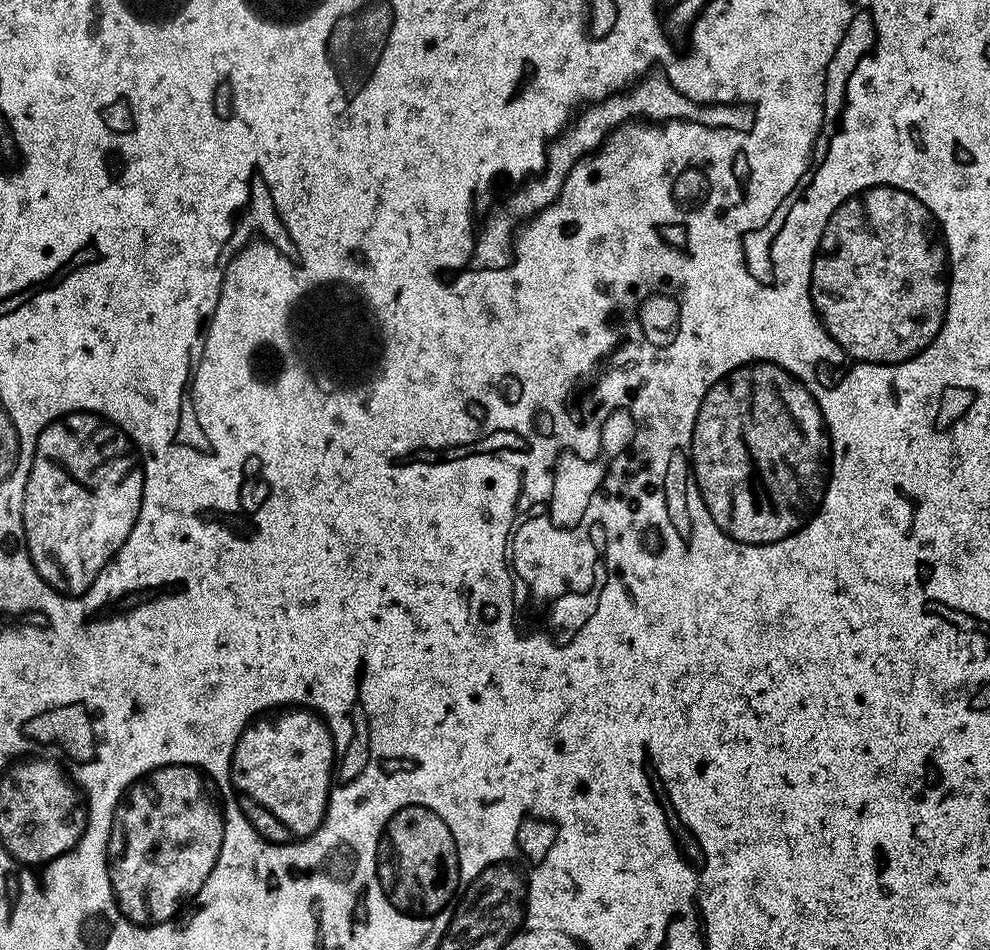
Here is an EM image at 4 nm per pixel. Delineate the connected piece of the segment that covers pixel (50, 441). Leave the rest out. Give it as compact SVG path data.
M69 412L66 416L59 416L51 424L45 426L36 439L36 449L32 455L32 465L26 478L26 490L24 491L24 505L22 506L22 518L24 519L24 541L28 543L28 553L36 573L44 579L49 586L57 592L69 596L81 596L98 578L100 571L106 567L109 560L115 556L116 551L126 542L130 530L134 530L134 522L138 522L138 510L142 506L142 490L144 489L144 465L140 459L139 452L132 439L123 432L117 424L94 412Z

